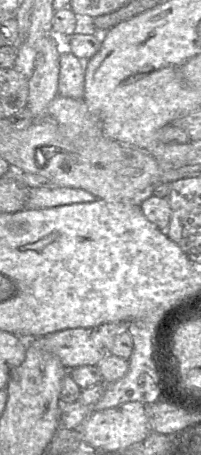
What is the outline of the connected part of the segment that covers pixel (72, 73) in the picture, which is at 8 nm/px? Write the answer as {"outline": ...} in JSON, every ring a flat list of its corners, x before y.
{"outline":[[70,51,59,56,59,77,57,94,62,97,81,99,84,95,86,63]]}

